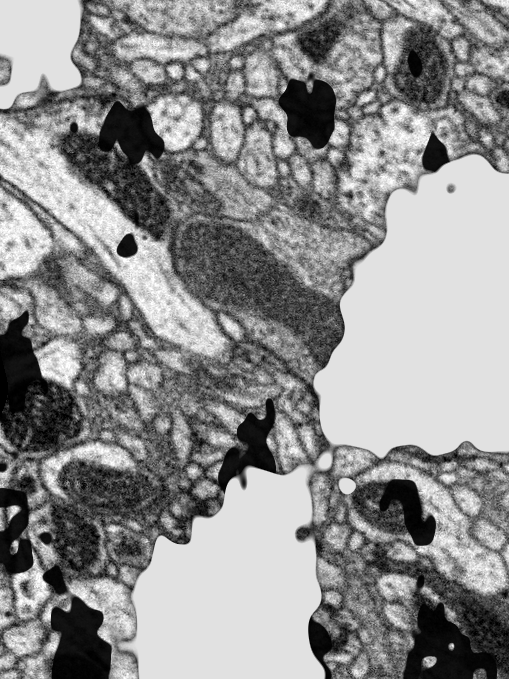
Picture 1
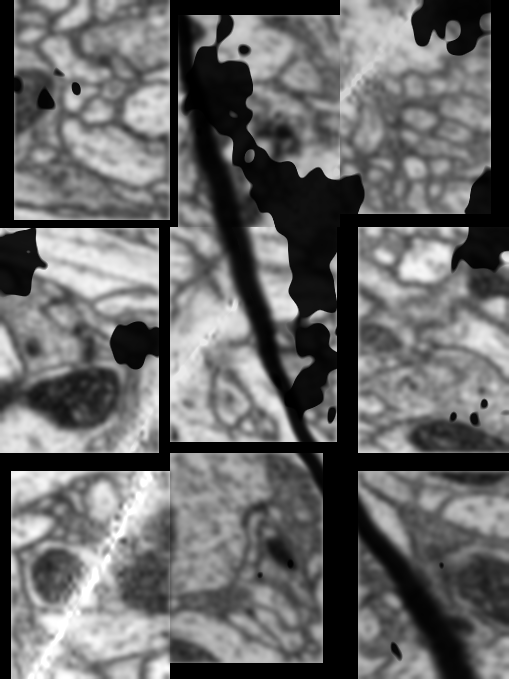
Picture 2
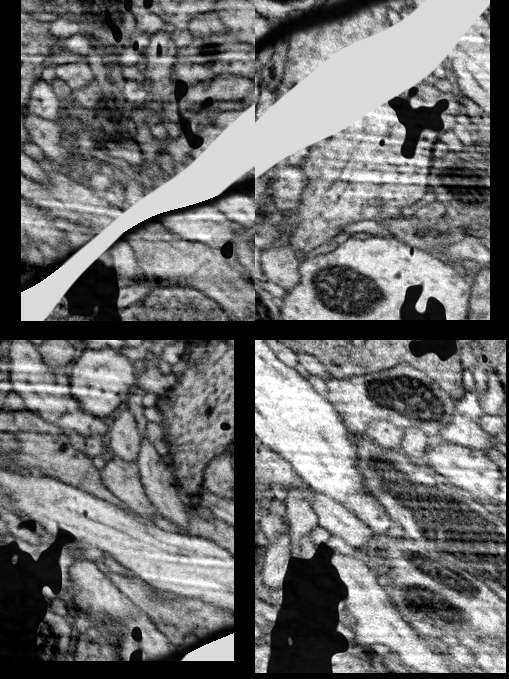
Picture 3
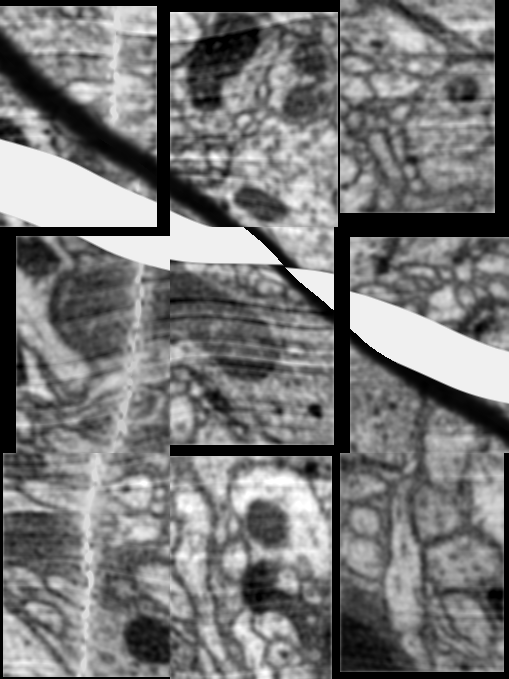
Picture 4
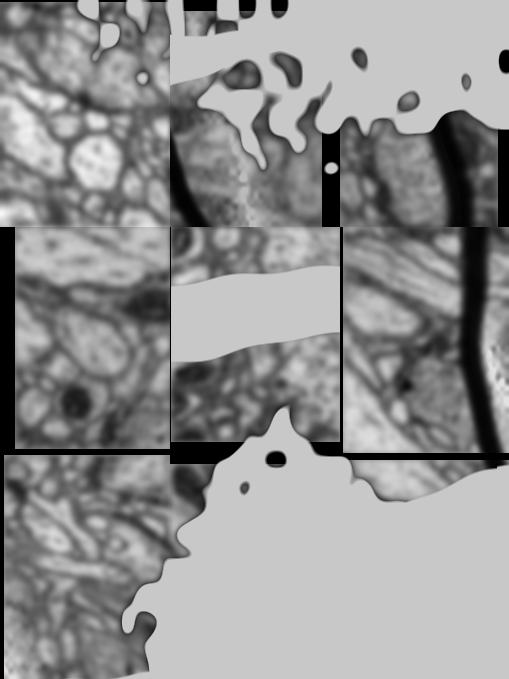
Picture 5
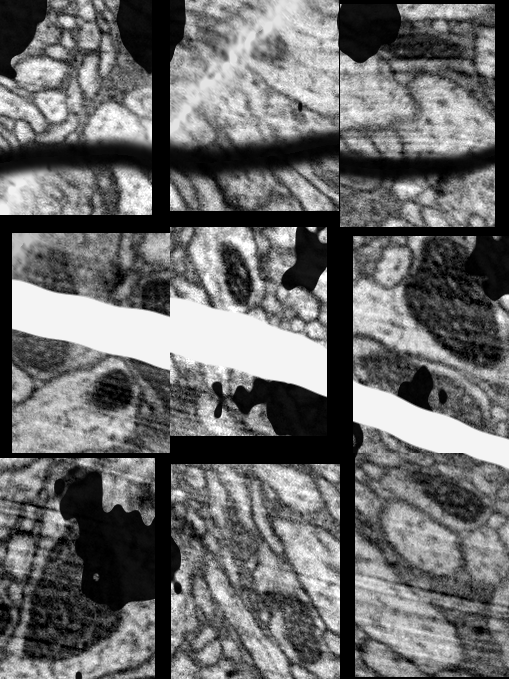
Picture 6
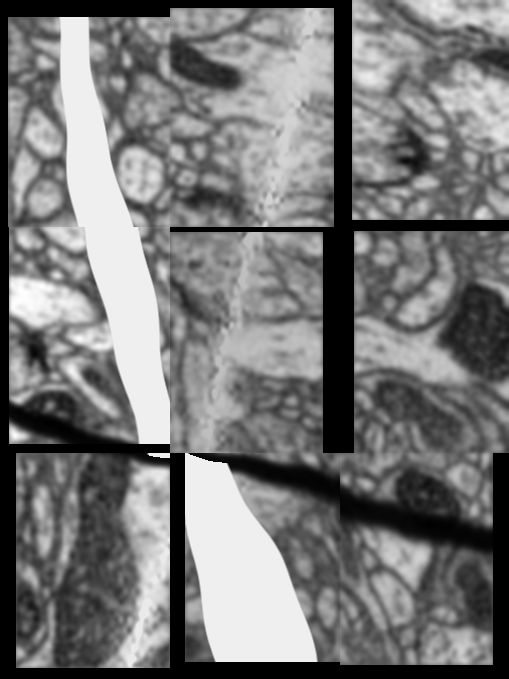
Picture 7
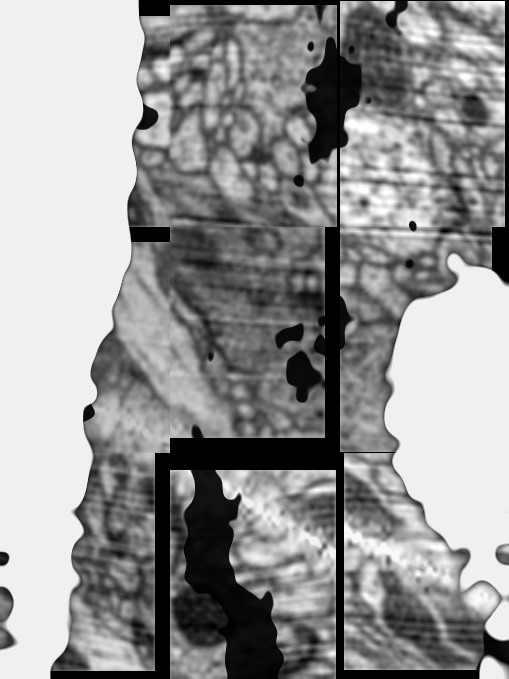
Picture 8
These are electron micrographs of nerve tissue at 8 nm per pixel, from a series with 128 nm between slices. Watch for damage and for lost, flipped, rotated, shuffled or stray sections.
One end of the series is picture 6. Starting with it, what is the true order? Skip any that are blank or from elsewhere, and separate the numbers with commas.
6, 7, 2, 3, 5, 8, 1, 4

